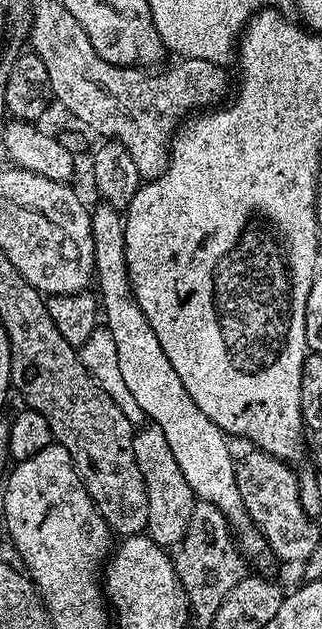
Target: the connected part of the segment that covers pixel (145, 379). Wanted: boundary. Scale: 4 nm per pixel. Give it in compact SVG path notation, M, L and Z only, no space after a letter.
M90 223L90 226L92 227L96 285L98 281L100 287L100 291L98 290L100 309L105 328L109 330L116 342L116 353L120 355L120 376L123 377L128 391L132 391L142 414L153 424L158 425L160 431L164 431L164 436L168 438L168 447L172 447L172 455L176 455L176 463L180 463L180 471L184 471L184 479L188 479L188 487L192 487L195 498L212 503L226 516L226 521L236 534L237 544L247 558L253 559L260 556L262 552L266 553L268 549L266 540L262 537L257 525L251 521L244 507L244 499L240 499L240 487L236 487L234 474L236 457L235 454L230 454L229 443L231 442L227 434L223 433L220 427L216 427L216 423L212 423L212 419L208 419L208 415L204 415L204 411L196 407L196 403L192 403L192 395L184 391L184 383L180 383L180 375L176 375L176 367L168 363L168 355L164 355L164 347L160 347L156 333L130 290L127 275L125 224Z

